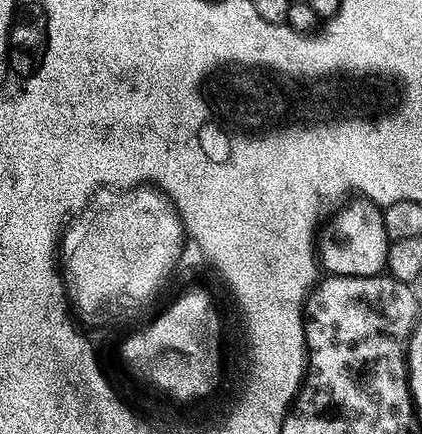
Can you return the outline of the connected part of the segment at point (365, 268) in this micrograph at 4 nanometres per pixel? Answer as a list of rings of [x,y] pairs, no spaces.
[[[353,200],[337,212],[339,214],[329,239],[325,243],[322,241],[319,246],[320,265],[324,269],[326,266],[330,275],[375,276],[385,270],[390,240],[387,236],[387,228],[383,228],[381,211],[382,207],[374,206],[368,200]]]

